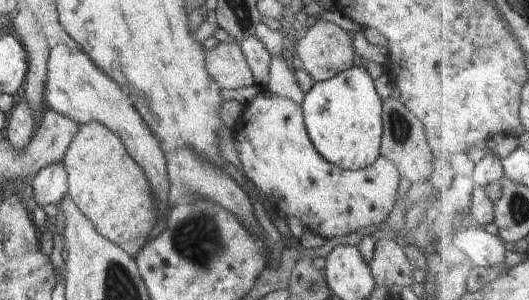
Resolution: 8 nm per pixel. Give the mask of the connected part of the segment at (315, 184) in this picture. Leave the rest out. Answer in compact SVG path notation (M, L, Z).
M262 89L254 100L244 105L243 115L236 122L233 133L246 180L250 180L252 186L266 194L272 208L280 217L287 219L288 216L294 216L304 224L305 230L312 231L326 240L356 233L360 228L382 224L395 208L395 203L400 202L397 195L401 176L390 160L380 155L372 166L354 171L324 160L310 142L302 106L288 98Z

